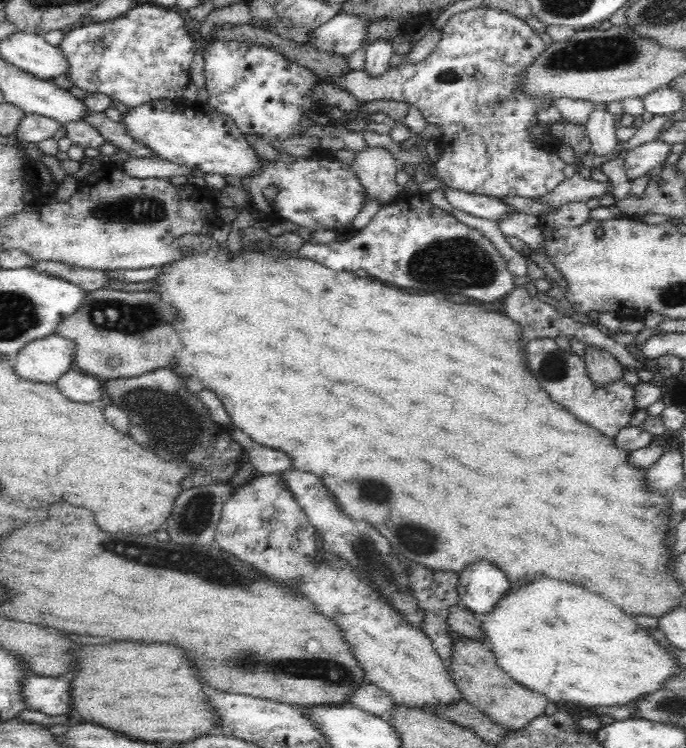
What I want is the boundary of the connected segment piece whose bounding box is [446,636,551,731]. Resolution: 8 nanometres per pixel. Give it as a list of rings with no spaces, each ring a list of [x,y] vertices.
[[[460,636],[452,639],[449,658],[450,666],[446,666],[446,671],[454,681],[458,693],[462,694],[462,699],[480,710],[504,731],[521,730],[532,722],[533,718],[545,714],[546,710],[551,708],[544,695],[514,683],[502,671],[498,662],[494,661],[493,653],[477,640]]]

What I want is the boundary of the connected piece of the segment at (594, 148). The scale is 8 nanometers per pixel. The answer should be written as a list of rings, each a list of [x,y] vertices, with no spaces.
[[[598,104],[586,122],[586,134],[590,139],[591,152],[594,156],[606,158],[608,154],[614,152],[614,148],[620,143],[615,137],[617,127],[615,117],[603,111],[602,104]]]

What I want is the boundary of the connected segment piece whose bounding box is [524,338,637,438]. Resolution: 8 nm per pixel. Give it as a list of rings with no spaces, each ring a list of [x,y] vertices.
[[[549,338],[531,340],[524,344],[525,367],[532,373],[540,387],[548,393],[556,404],[560,404],[566,412],[572,412],[582,424],[597,430],[602,436],[615,436],[636,412],[633,401],[633,388],[624,382],[598,386],[593,384],[584,372],[583,358],[576,354],[562,352],[558,344]]]

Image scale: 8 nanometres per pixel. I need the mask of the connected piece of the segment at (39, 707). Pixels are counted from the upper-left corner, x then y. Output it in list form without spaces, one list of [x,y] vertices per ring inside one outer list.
[[[26,675],[21,680],[26,710],[36,710],[46,716],[72,714],[68,700],[70,678],[70,675],[56,678]]]

